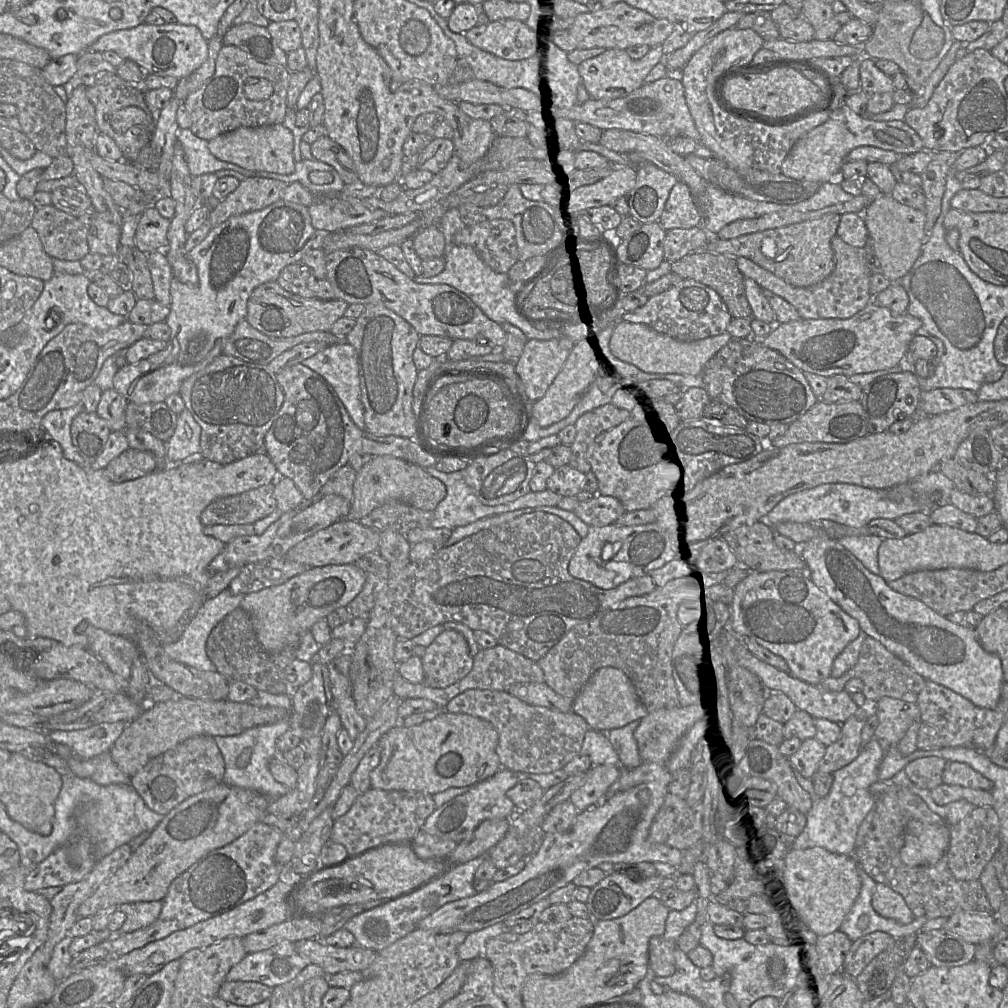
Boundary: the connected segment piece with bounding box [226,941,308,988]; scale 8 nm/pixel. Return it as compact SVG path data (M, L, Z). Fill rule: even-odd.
M295 942L281 943L247 954L226 975L226 981L251 981L274 988L292 980L308 963L295 950Z

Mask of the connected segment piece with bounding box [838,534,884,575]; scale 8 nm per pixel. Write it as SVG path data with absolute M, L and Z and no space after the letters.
M869 534L842 537L838 539L838 543L850 551L869 571L880 575L878 550L883 540L880 536Z

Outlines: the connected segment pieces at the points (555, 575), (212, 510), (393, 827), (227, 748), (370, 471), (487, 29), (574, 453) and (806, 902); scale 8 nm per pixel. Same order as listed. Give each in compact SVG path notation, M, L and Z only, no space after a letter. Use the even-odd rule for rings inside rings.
M535 512L444 546L422 564L412 561L389 563L387 584L377 595L367 626L389 628L398 639L412 639L436 625L459 622L473 631L489 633L498 644L538 662L572 627L593 621L615 604L629 597L649 594L656 588L648 574L631 578L611 589L602 589L573 577L568 572L568 564L581 540L565 520L554 514Z
M272 483L212 501L201 513L204 526L254 524L276 508Z
M370 787L359 794L344 815L334 821L330 840L342 844L349 854L348 857L387 843L401 842L411 845L415 835L435 809L436 806L430 794Z
M287 719L275 724L256 726L234 736L213 737L224 758L223 783L261 793L271 800L288 793L289 788L278 782L269 770L269 761L275 756L282 756L277 749L277 739L288 729L290 729L290 722ZM246 750L250 752L248 765L240 769L236 766L236 762Z
M375 456L356 474L348 518L360 521L390 499L402 500L425 511L434 511L445 496L444 483L424 468L392 456Z
M511 19L475 25L463 34L472 45L506 60L525 60L539 48L538 38L525 22Z
M610 403L580 416L574 424L576 437L570 445L571 458L569 466L583 474L591 471L590 465L585 459L588 446L601 433L626 421L627 417L616 410Z
M793 845L787 853L784 863L785 890L791 903L803 919L820 935L825 935L840 928L854 905L861 889L858 870L859 864L854 853L853 855L842 855L832 853L823 847L797 849Z

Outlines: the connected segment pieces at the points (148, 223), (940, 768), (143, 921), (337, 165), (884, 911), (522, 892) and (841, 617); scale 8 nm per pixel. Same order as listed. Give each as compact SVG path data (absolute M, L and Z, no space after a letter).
M149 206L137 225L135 247L146 254L165 250L170 223L171 220L163 217L155 207Z
M925 756L909 762L904 770L919 788L932 790L942 783L942 774L948 762L939 756Z
M162 901L134 902L118 906L126 919L120 930L114 935L122 935L145 928L154 923L162 910Z
M327 135L310 144L310 148L314 158L332 166L346 185L360 181L352 158Z
M877 883L872 896L872 907L884 918L901 924L911 923L915 916L904 898L890 887Z
M677 705L677 706L675 706L673 708L669 708L669 709L657 709L657 710L648 712L648 714L640 720L639 726L634 731L634 738L637 741L638 751L639 751L639 755L641 758L641 764L639 766L632 768L632 769L623 770L620 773L620 776L618 777L618 779L608 788L606 793L597 801L597 803L590 806L588 809L578 813L574 824L568 831L560 832L560 833L545 834L542 844L538 847L538 851L527 859L524 869L521 872L519 872L517 875L512 876L502 882L492 882L491 885L487 889L485 889L484 891L481 891L481 892L477 892L475 895L473 895L471 897L463 898L463 899L456 900L456 901L453 901L453 902L443 905L437 911L435 911L434 913L432 913L429 916L427 916L426 918L422 919L418 923L417 928L430 930L430 931L433 931L436 933L442 933L442 934L453 933L456 931L471 933L471 932L475 932L475 931L484 929L486 927L492 926L499 922L503 923L509 917L528 908L529 906L535 904L536 902L538 902L544 898L547 898L551 893L553 893L557 889L564 887L569 883L572 883L573 880L583 871L590 869L590 868L598 867L603 862L610 862L613 864L617 864L617 863L638 863L638 862L652 862L653 863L653 862L659 861L659 862L667 863L672 866L678 867L680 865L680 863L682 862L682 859L684 856L683 851L681 851L677 848L674 848L674 847L670 847L666 843L659 843L659 844L652 843L648 840L648 835L649 835L649 829L651 827L651 824L653 822L655 815L657 814L659 809L664 805L664 798L666 796L666 793L668 790L668 785L670 783L671 773L669 772L669 770L667 768L668 759L669 759L670 755L672 754L672 752L674 751L675 747L677 746L681 737L684 735L684 733L687 731L687 729L690 727L690 725L701 715L708 715L707 713L704 713L703 707L688 707L688 706L682 706L682 705Z
M799 569L751 570L735 586L732 604L731 626L783 657L789 672L810 685L820 685L831 676L835 658L861 632L859 622Z

